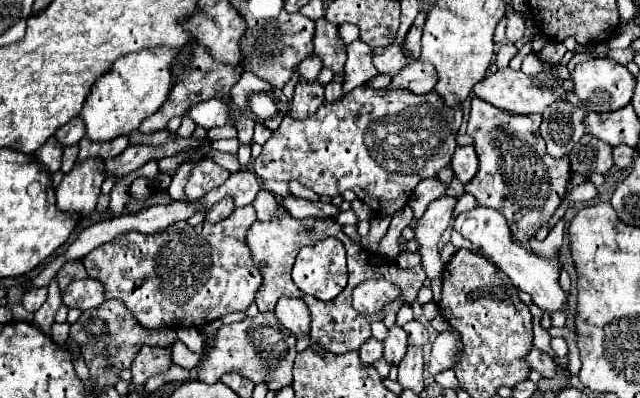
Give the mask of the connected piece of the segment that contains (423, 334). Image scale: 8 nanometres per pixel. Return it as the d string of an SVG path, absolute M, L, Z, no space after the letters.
M411 320L409 324L403 326L403 330L405 330L407 336L409 336L409 346L417 346L417 348L425 348L425 346L427 346L427 342L429 342L429 332L427 332L427 328L425 328L421 322Z

